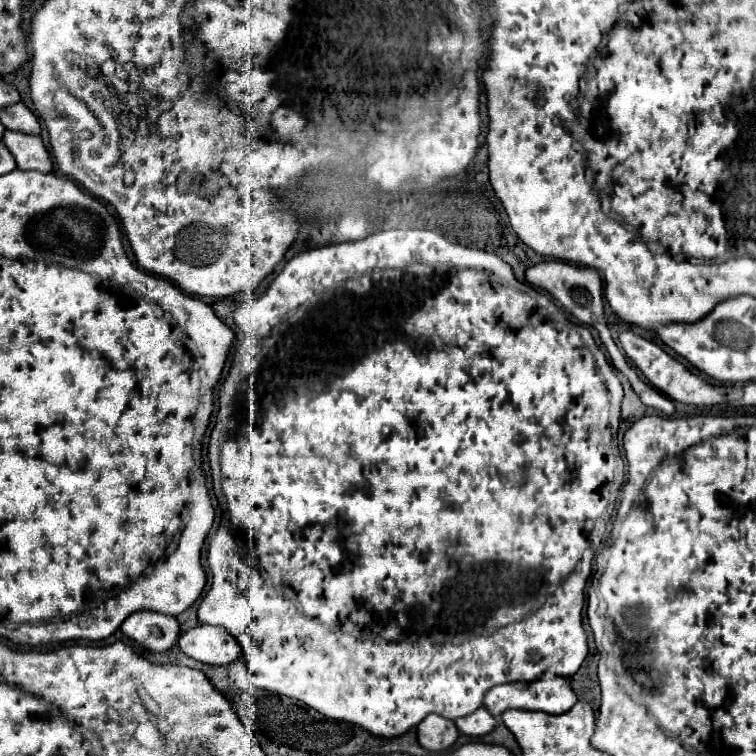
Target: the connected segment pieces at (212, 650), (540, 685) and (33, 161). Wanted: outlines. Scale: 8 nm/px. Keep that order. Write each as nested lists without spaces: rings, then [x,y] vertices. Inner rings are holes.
[[[198,625],[180,635],[178,647],[192,659],[208,665],[228,665],[238,659],[240,643],[224,627]]]
[[[544,673],[542,677],[538,677],[534,681],[528,681],[528,683],[504,683],[504,685],[492,687],[484,695],[484,709],[488,709],[488,713],[492,713],[494,717],[504,713],[504,709],[548,711],[552,715],[560,715],[560,713],[566,713],[576,701],[578,699],[576,699],[576,695],[570,687],[568,677],[558,677],[558,675],[552,675],[552,673]]]
[[[6,131],[2,141],[10,149],[10,153],[14,155],[18,169],[24,169],[24,171],[36,169],[40,173],[52,171],[52,161],[50,161],[50,155],[48,155],[40,135]]]

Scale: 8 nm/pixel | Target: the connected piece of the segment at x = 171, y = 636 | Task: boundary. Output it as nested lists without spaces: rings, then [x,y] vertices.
[[[154,611],[132,613],[120,627],[120,631],[134,639],[140,647],[152,653],[162,653],[174,645],[180,635],[176,617],[166,617]]]

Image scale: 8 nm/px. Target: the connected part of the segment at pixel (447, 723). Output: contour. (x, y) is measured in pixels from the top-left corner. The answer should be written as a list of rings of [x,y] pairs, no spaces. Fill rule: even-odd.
[[[428,715],[424,721],[416,727],[418,743],[428,751],[446,751],[458,737],[458,729],[454,721],[440,717],[440,715]]]

